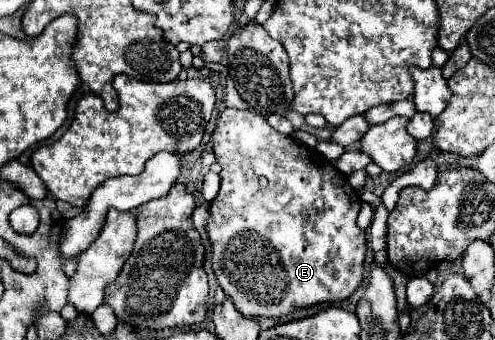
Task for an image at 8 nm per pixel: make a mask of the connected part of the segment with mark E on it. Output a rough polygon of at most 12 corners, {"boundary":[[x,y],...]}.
{"boundary":[[224,109],[206,225],[246,317],[350,297],[346,175]]}

